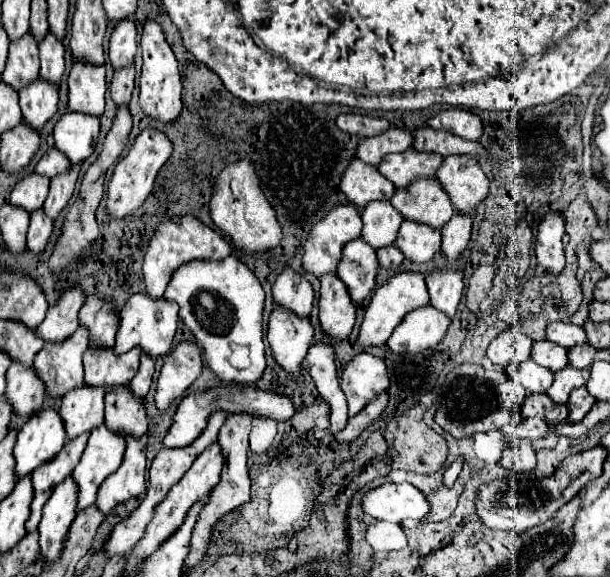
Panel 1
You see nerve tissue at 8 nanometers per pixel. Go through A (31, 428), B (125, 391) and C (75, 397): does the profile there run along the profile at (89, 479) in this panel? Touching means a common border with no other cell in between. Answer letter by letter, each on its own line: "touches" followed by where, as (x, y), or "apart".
A: apart
B: touches (113, 431)
C: touches (97, 426)

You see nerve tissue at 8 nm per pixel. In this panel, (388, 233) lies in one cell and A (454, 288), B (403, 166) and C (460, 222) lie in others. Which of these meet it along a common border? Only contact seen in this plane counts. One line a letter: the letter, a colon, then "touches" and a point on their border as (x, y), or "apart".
A: apart
B: apart
C: apart

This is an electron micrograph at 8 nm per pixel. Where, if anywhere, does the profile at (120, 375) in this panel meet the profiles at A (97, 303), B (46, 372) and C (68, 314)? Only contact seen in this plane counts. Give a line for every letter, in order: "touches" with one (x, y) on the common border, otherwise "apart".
A: touches (101, 346)
B: touches (83, 364)
C: apart

